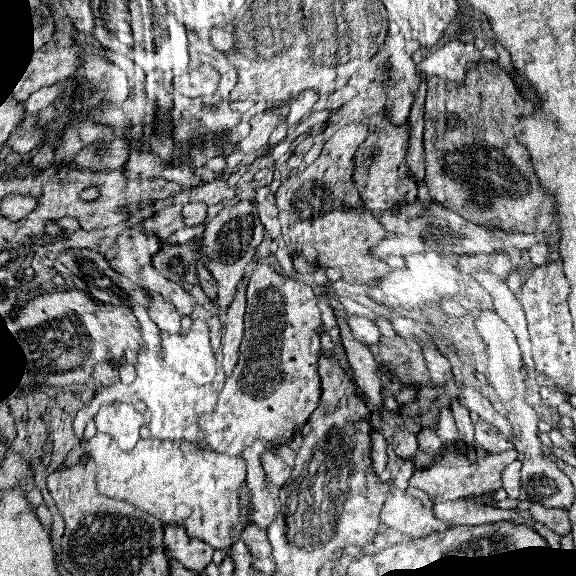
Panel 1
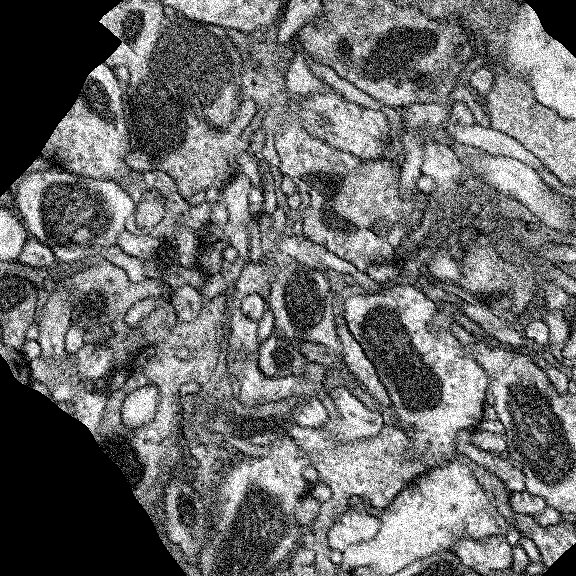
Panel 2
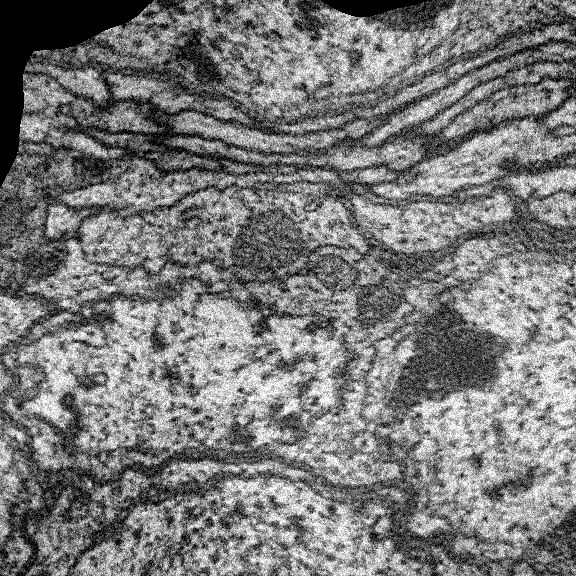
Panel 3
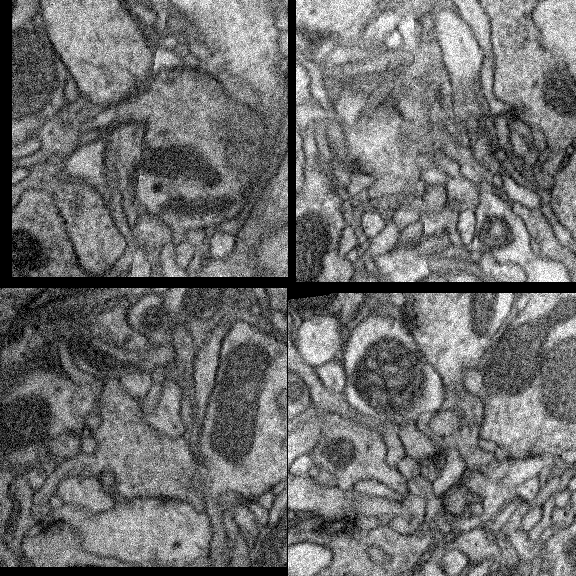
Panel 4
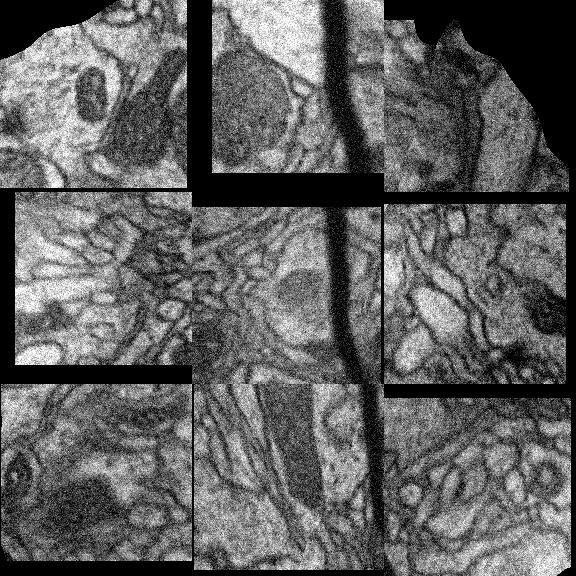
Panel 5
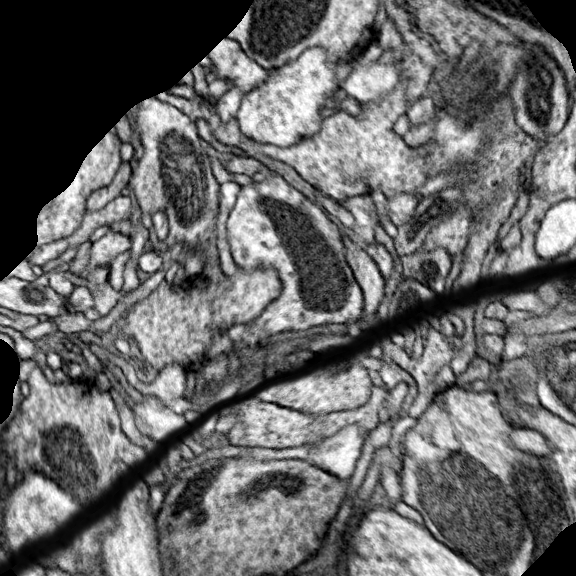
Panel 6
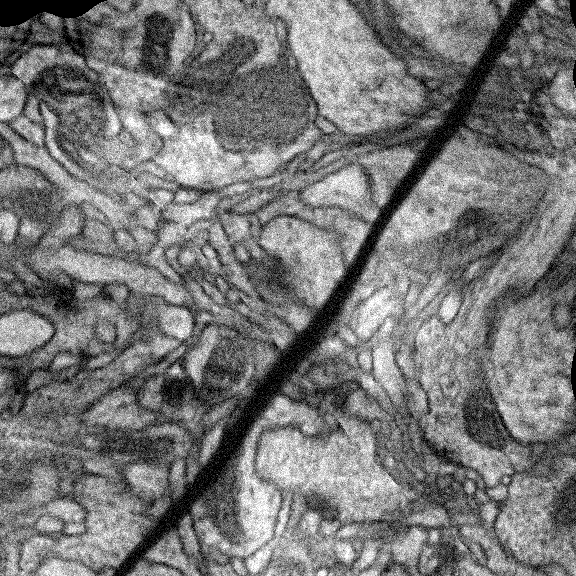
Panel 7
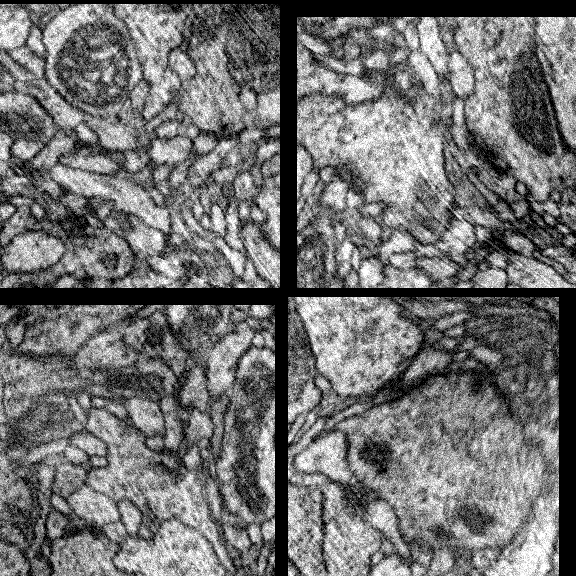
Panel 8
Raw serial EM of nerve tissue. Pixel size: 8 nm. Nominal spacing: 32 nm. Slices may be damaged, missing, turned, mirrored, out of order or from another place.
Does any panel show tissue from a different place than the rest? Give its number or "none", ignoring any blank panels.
3

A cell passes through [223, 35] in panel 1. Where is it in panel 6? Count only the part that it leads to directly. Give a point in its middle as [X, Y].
[536, 443]

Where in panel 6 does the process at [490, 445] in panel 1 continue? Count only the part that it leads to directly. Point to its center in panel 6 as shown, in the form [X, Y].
[79, 301]

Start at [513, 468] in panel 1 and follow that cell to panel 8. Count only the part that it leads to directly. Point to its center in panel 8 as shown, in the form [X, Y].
[490, 280]

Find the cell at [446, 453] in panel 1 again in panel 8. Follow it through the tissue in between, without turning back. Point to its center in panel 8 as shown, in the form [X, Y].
[410, 282]

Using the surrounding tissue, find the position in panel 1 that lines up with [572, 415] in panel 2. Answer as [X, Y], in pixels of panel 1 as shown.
[363, 500]

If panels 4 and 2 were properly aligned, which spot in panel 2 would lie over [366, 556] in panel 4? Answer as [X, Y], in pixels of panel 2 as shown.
[183, 363]

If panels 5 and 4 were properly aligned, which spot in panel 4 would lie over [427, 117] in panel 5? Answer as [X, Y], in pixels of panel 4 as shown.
[243, 132]

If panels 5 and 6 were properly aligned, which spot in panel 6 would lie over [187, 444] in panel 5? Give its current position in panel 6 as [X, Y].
[404, 198]

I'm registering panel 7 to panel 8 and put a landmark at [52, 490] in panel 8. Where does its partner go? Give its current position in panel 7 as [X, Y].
[18, 565]

